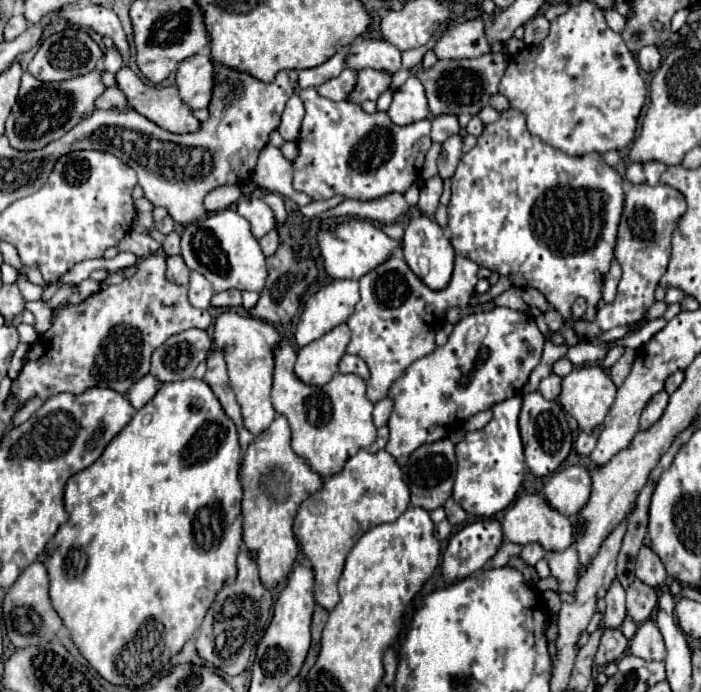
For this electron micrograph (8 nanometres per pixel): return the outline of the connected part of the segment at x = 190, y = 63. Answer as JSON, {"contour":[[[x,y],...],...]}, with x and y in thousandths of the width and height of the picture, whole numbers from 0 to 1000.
{"contour":[[[290,77],[270,82],[252,97],[250,126],[261,149],[272,158],[292,158],[295,146],[301,143],[304,129],[304,100],[301,85]]]}

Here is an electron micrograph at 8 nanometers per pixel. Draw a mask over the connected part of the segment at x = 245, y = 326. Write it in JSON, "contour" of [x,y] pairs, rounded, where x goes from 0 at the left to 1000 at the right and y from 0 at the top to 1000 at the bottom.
{"contour":[[[324,449],[310,458],[304,490],[307,499],[321,510],[327,551],[335,565],[338,582],[344,588],[350,617],[361,629],[375,626],[375,620],[381,620],[381,614],[387,614],[387,608],[392,605],[392,591],[387,585],[387,553],[392,533],[392,501],[404,493],[398,478],[381,464],[347,458],[335,449]]]}

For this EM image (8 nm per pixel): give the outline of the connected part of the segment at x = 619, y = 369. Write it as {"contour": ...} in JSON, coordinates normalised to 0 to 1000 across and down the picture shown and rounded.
{"contour":[[[892,501],[892,510],[889,510],[889,516],[872,530],[872,548],[874,548],[874,553],[883,559],[886,553],[889,553],[889,548],[894,545],[894,539],[900,536],[900,527],[903,527],[903,522],[906,522],[906,504],[900,504],[900,501]]]}

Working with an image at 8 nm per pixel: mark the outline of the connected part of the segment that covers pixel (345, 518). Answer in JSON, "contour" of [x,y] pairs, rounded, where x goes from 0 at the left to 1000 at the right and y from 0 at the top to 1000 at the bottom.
{"contour":[[[515,649],[504,658],[486,684],[475,686],[455,710],[441,715],[421,744],[418,767],[427,788],[449,825],[449,868],[475,880],[484,871],[484,834],[489,814],[506,782],[535,759],[566,753],[583,733],[583,707],[575,695],[572,675],[552,652],[526,655]]]}

